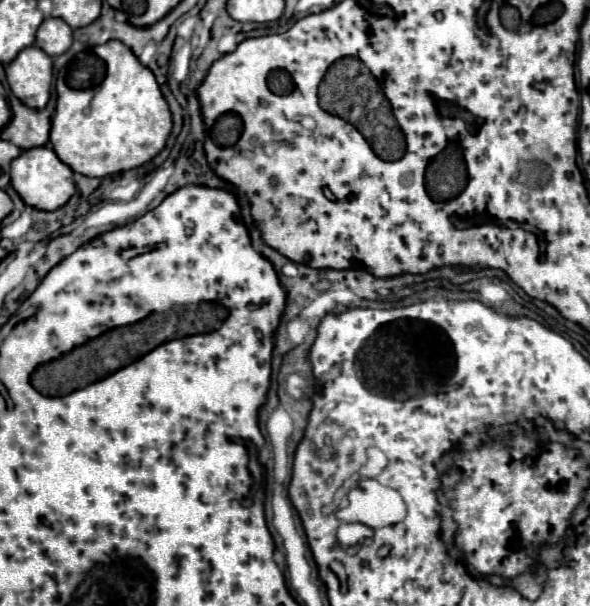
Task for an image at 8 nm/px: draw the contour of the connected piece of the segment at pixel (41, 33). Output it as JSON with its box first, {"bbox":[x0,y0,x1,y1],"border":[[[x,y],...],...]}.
{"bbox":[35,17,71,57],"border":[[[47,17],[41,27],[37,29],[37,39],[35,39],[35,45],[41,47],[47,55],[51,57],[57,57],[61,53],[65,53],[69,47],[71,47],[71,27],[63,21],[63,19],[53,19],[53,17]]]}

